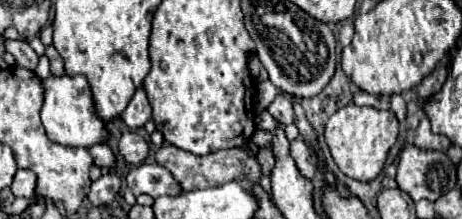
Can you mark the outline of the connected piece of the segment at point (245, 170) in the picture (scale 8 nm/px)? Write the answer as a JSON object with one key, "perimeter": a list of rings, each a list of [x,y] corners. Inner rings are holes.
{"perimeter":[[[163,143],[163,147],[155,153],[155,161],[157,161],[157,165],[169,169],[169,173],[173,173],[173,177],[185,191],[219,187],[223,183],[237,181],[249,195],[253,195],[251,187],[255,183],[259,183],[259,179],[261,179],[261,167],[259,167],[257,157],[249,155],[243,147],[233,147],[233,149],[225,149],[219,153],[211,153],[211,157],[195,157],[183,149],[175,149],[173,145]]]}

